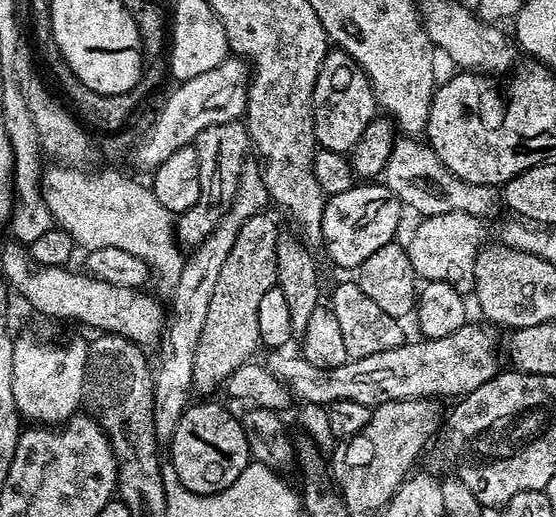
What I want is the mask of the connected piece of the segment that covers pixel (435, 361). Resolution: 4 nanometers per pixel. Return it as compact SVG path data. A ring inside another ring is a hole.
M481 324L461 326L456 332L439 338L407 341L388 352L376 352L376 356L352 358L340 368L325 370L308 364L301 356L289 358L286 352L274 352L268 367L289 387L295 399L303 403L329 404L336 400L356 400L356 404L368 407L407 402L416 398L434 396L430 394L458 394L465 396L492 380L500 372L498 366L498 334L493 325Z

